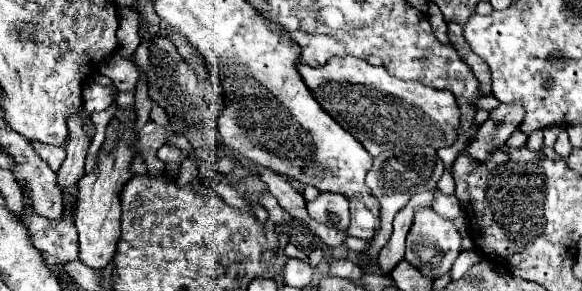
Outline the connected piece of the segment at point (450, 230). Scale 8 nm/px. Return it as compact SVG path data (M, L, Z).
M418 207L410 233L406 237L406 261L410 261L414 267L418 267L424 275L444 275L452 269L458 249L460 249L462 237L456 231L454 221L440 217L432 207Z

